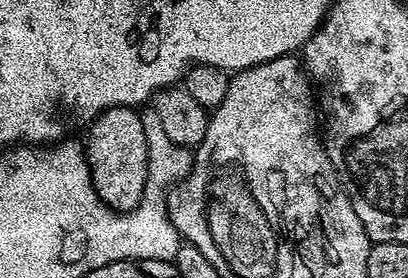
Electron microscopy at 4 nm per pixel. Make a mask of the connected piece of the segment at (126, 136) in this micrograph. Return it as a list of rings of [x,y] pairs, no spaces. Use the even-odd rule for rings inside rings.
[[[107,108],[87,129],[89,179],[101,203],[120,214],[138,208],[149,177],[149,143],[145,121],[137,108]]]

